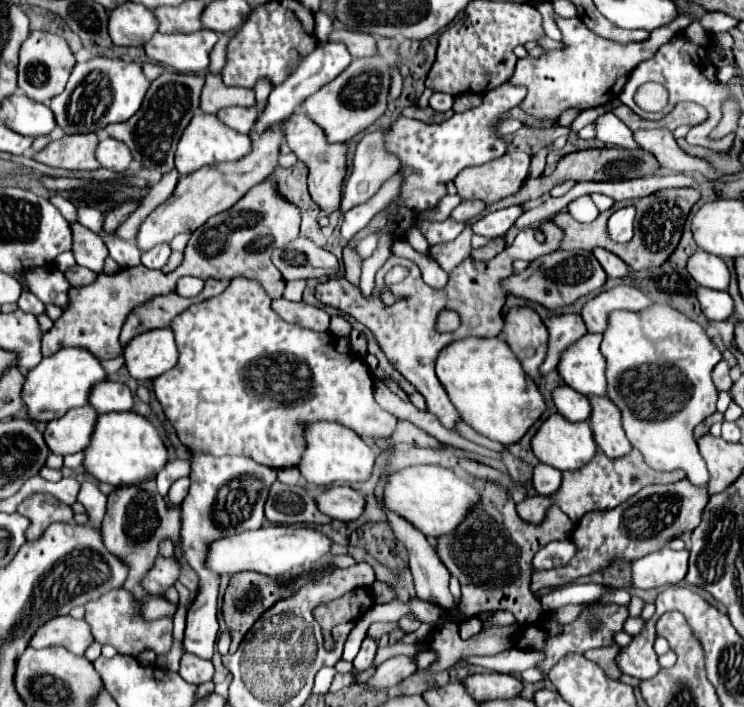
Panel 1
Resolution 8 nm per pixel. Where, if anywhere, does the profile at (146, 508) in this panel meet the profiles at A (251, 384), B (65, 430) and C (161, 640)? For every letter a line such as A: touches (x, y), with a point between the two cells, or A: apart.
A: apart
B: apart
C: touches (142, 605)

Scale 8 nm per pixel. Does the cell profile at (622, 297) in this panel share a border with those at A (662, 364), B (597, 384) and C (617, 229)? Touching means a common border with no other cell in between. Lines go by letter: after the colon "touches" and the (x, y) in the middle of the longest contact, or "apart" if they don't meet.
A: touches (623, 309)
B: touches (594, 332)
C: apart

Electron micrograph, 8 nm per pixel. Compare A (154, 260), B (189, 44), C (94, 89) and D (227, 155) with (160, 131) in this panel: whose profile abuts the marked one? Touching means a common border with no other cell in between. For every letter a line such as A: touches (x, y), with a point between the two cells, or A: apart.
A: apart
B: touches (183, 73)
C: touches (135, 112)
D: touches (181, 136)

